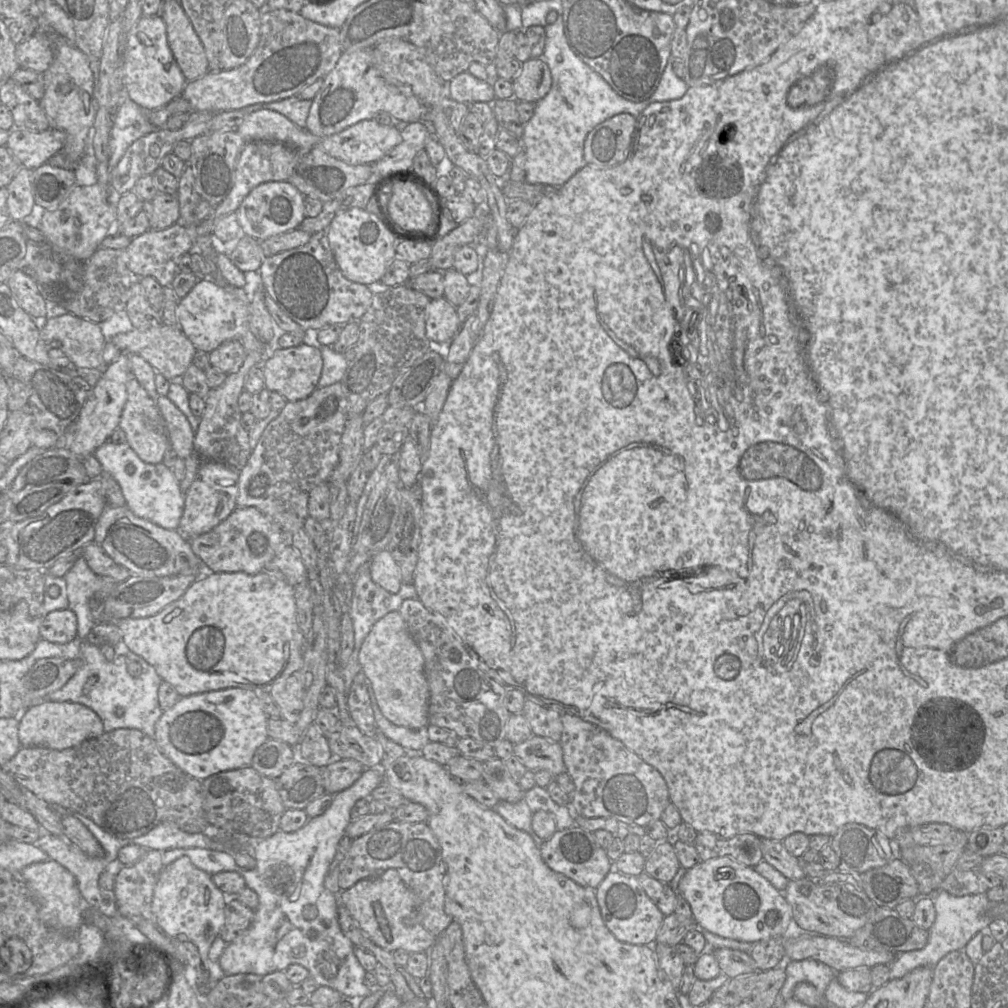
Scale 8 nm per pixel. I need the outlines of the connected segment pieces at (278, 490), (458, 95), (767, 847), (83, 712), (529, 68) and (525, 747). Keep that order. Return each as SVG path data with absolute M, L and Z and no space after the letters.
M340 382L319 388L305 399L287 402L277 418L263 431L256 447L239 472L239 492L236 507L255 507L272 518L289 537L304 528L309 517L308 501L311 490L329 477L338 463L341 437L347 422L347 399Z
M468 71L454 77L448 83L448 91L450 99L458 103L485 102L492 104L496 99L493 85L477 79Z
M760 838L763 860L773 866L788 880L806 877L802 860L790 854L780 840Z
M42 701L19 716L18 737L22 746L44 746L63 750L104 733L100 717L90 708L74 702Z
M531 58L522 64L512 84L514 99L536 103L551 89L552 75L549 66L541 58Z
M533 735L524 742L514 744L513 750L528 770L546 770L554 776L566 771L560 742Z

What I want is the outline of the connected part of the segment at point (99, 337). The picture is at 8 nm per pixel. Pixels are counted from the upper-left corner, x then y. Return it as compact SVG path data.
M71 313L52 315L46 319L45 325L40 330L40 337L46 343L59 341L61 350L79 368L104 369L106 367L102 356L106 341L99 325L95 322Z

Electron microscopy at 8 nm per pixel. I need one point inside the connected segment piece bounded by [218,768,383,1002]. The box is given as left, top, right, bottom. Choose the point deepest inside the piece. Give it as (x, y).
(296, 922)

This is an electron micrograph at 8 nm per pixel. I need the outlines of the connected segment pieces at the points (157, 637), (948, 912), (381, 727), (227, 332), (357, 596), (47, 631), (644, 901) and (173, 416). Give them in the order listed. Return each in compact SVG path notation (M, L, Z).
M263 571L254 575L244 572L206 573L199 577L178 600L168 604L152 616L137 619L123 618L105 623L117 625L121 631L122 644L152 665L161 679L171 684L181 697L227 688L267 690L269 692L270 687L275 682L287 678L303 667L304 636L297 623L294 587L284 579L269 575Z
M939 890L938 891L937 895L933 899L933 902L934 902L934 907L935 907L935 910L936 910L936 918L935 918L935 921L932 924L932 926L928 929L929 937L928 937L927 944L922 949L919 949L919 950L908 951L908 952L903 952L903 953L896 954L895 958L888 965L889 966L889 970L890 970L890 978L891 979L902 978L903 976L905 976L906 974L908 974L909 972L911 972L912 970L914 970L914 969L916 969L918 967L926 966L926 967L933 968L939 962L939 960L941 960L944 956L946 956L948 953L950 953L952 951L956 951L956 950L964 950L965 953L967 954L967 956L969 957L969 959L971 960L971 962L974 965L982 957L982 955L984 953L984 951L982 949L983 933L985 931L987 931L989 923L993 919L995 919L995 918L991 917L991 915L990 915L990 909L991 909L992 904L997 904L997 903L992 903L991 901L989 901L989 899L987 898L987 894L986 893L972 894L972 895L965 895L965 896L954 896L954 895L949 894L948 892L946 892L944 890Z
M368 678L367 692L374 712L374 719L378 731L382 732L387 738L396 744L402 746L405 750L422 751L422 749L430 742L427 726L419 729L409 729L391 723L382 715L374 696L371 682Z
M199 279L190 292L179 300L176 318L178 327L196 350L210 353L227 340L240 339L250 321L250 304L240 301L212 281Z
M369 564L363 566L354 578L352 600L349 606L349 615L354 627L354 647L353 653L344 669L344 681L347 693L349 693L354 677L362 670L359 663L359 652L361 646L370 632L373 625L386 614L392 611L398 611L402 602L406 599L418 598L413 583L403 583L400 590L396 593L390 593L376 584L371 577Z
M68 609L50 612L42 618L39 633L42 639L65 644L77 637L77 617Z
M610 871L596 888L596 899L606 927L621 942L654 945L665 916L648 897L638 877Z
M159 395L156 403L166 423L170 445L179 458L188 458L194 451L195 437L188 419L167 396Z

